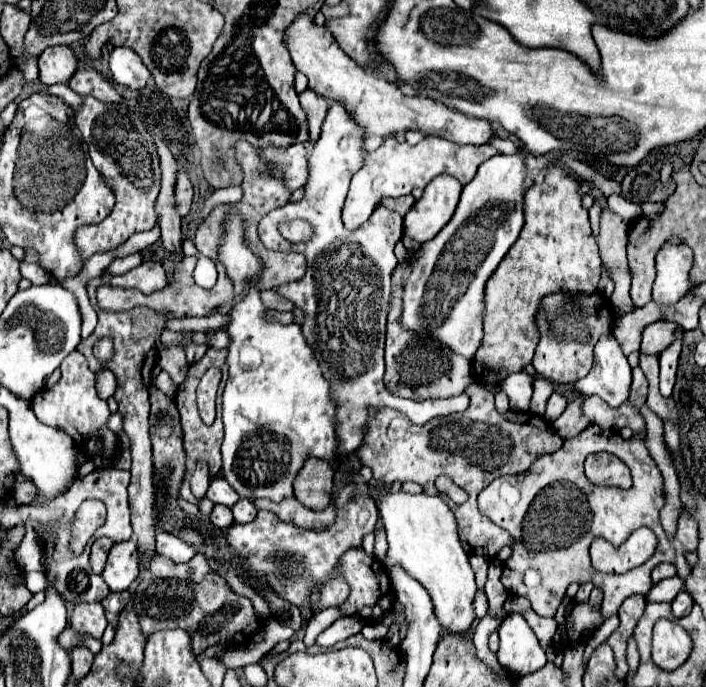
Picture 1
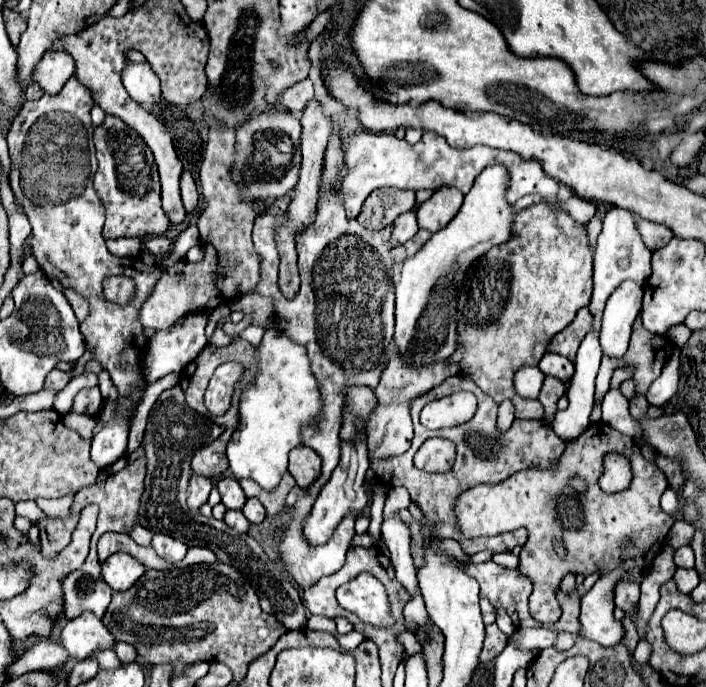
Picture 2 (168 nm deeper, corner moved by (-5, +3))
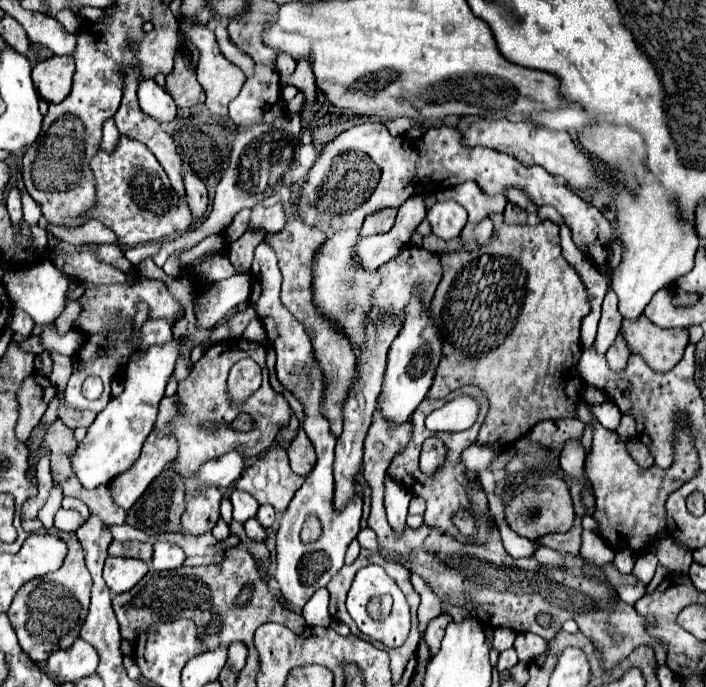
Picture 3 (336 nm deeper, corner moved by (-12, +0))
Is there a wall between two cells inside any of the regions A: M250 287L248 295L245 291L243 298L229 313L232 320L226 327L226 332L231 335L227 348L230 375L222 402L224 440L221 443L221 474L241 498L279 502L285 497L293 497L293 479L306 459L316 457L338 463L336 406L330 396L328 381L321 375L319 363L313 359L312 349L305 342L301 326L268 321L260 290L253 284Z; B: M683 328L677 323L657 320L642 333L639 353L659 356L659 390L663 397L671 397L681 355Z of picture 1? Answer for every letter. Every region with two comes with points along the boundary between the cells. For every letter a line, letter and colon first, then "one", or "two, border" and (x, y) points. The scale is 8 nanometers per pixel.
A: one
B: two, border (678, 327), (674, 340), (659, 355)

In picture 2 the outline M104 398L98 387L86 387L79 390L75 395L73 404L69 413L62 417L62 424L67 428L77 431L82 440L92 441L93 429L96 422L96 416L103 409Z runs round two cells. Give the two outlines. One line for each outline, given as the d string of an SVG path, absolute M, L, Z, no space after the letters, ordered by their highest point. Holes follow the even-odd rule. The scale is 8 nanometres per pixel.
M86 387L79 390L75 395L73 404L69 413L76 413L79 415L86 415L96 419L103 409L104 398L98 387Z
M66 413L62 417L62 424L65 424L67 428L73 431L77 431L82 440L92 441L93 429L97 423L96 419L92 419L92 417L76 413Z

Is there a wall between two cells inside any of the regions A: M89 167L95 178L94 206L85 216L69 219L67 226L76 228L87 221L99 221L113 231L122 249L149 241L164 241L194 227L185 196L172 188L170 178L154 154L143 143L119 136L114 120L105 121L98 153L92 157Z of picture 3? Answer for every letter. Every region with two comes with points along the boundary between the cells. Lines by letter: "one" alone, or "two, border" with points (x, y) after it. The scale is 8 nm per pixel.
A: two, border (119, 136), (116, 148), (112, 152), (99, 150)

